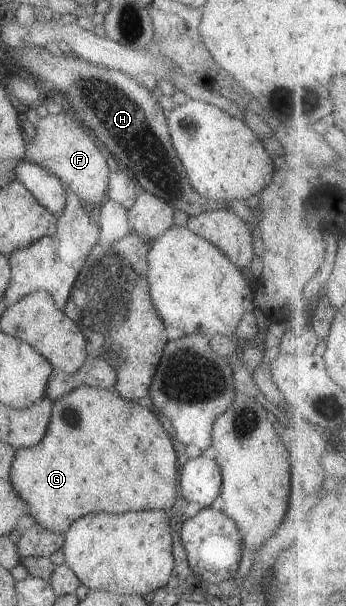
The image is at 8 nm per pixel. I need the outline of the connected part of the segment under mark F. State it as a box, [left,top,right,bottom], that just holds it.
[23,112,108,208]

